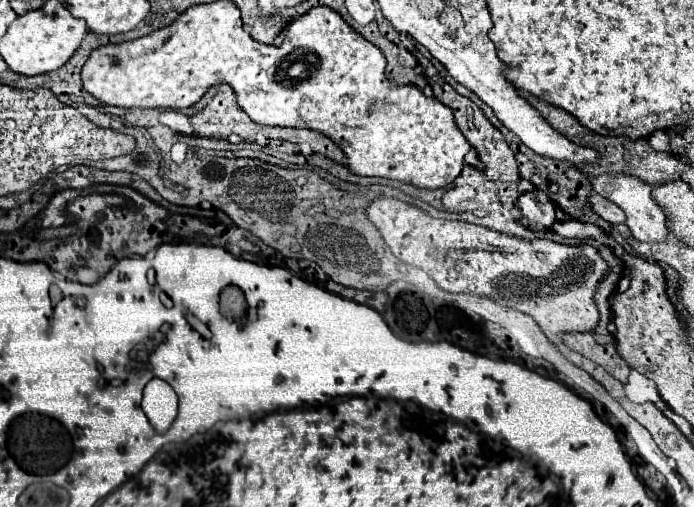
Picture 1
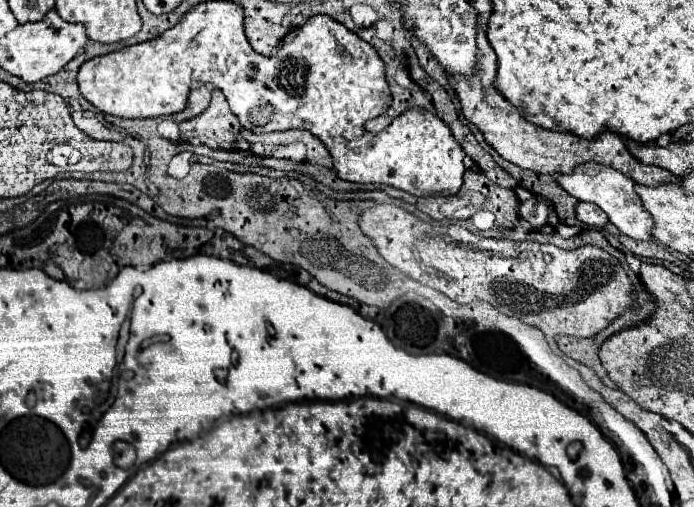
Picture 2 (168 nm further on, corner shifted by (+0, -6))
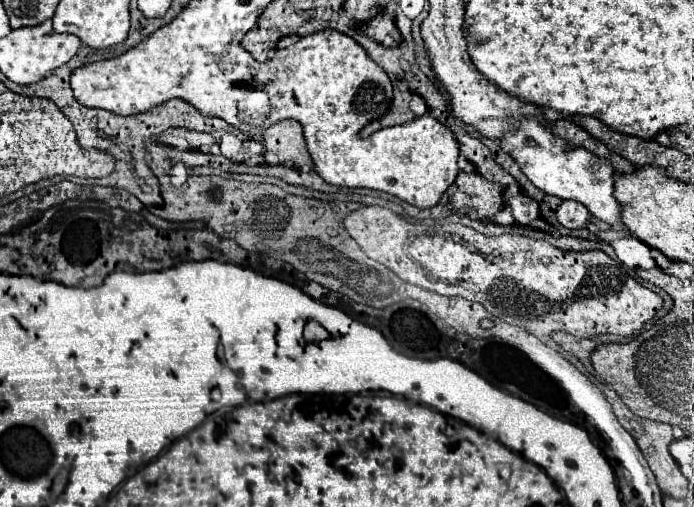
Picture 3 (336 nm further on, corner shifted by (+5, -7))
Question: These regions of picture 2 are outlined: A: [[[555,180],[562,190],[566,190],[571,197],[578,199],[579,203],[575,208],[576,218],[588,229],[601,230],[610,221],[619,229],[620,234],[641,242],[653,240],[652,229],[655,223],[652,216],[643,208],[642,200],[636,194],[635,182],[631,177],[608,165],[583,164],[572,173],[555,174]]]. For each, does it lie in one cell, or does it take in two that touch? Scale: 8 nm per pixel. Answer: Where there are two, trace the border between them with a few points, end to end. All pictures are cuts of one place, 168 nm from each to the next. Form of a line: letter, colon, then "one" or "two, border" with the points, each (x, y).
A: two, border (579, 202), (582, 200), (593, 202), (609, 220)

